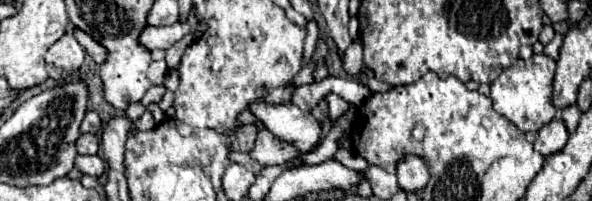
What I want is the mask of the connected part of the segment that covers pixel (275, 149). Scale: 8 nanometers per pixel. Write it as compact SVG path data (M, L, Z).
M260 127L255 146L249 154L260 165L280 165L280 163L286 163L286 161L294 159L298 155L298 149L282 143L266 127Z

